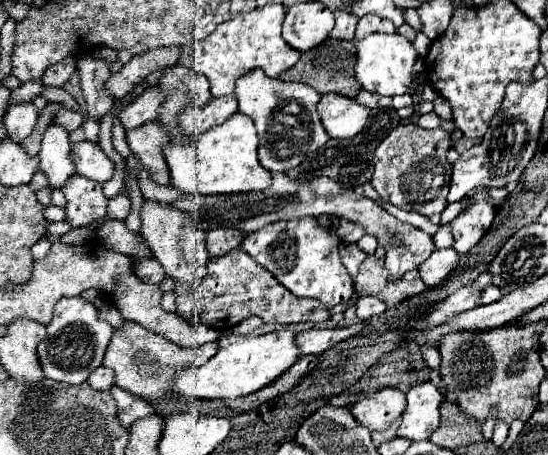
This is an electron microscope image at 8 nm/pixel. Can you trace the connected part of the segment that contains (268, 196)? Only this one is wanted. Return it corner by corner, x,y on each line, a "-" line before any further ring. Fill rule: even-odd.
284,173
272,175
272,185
266,191
250,191
250,193
238,193
238,195
182,195
174,203
170,203
176,209
188,211
200,231
210,231
218,227
234,227
248,233
254,233
262,229
268,223
276,221
288,221
298,217
318,217
318,215
336,215
340,219
350,219
354,223
360,223
366,233
374,235
380,245
386,247
386,269
390,271
390,279
396,281
406,271
422,265
434,247
434,241
428,233
398,221
388,211
384,211
380,205
376,205
372,199
358,195
356,191
340,187
336,181
328,177
318,177
312,181
292,181

